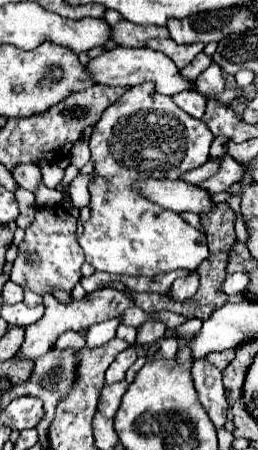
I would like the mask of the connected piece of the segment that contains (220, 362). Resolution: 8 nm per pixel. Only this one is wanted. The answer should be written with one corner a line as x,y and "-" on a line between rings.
230,349
230,351
220,351
220,353
210,353
206,359
222,371
222,369
226,369
226,367
230,365
230,361
234,359
234,355
236,355
236,353

